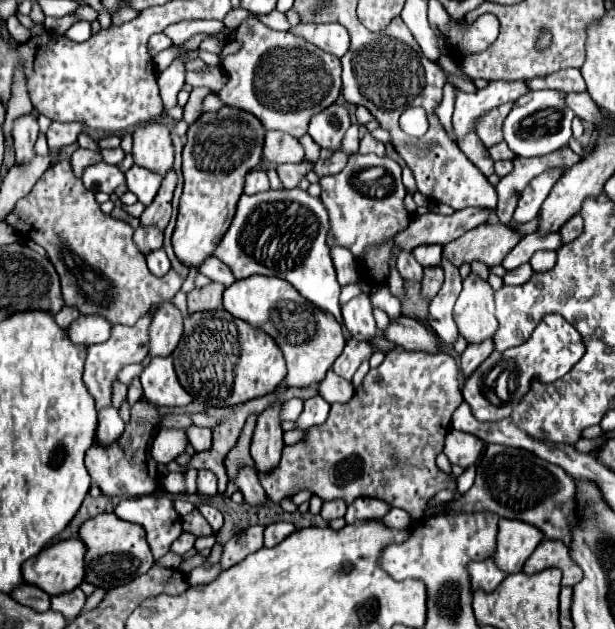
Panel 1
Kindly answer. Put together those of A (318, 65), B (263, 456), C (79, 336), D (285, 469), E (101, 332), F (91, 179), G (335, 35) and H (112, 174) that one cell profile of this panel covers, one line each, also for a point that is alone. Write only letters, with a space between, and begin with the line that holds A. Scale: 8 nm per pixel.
A
B
C E
D
F H
G

